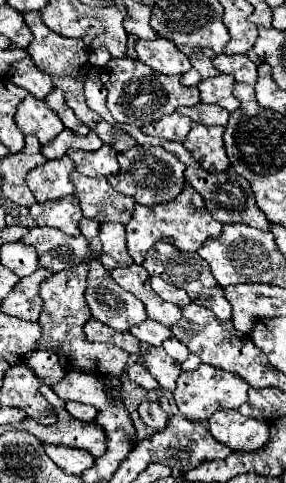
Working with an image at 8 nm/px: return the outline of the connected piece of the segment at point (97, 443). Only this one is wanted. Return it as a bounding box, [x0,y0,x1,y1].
[16,386,106,458]

